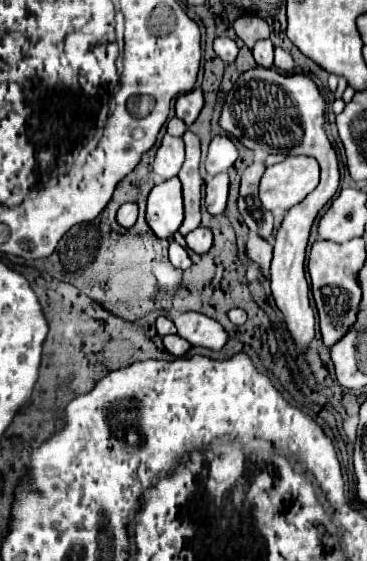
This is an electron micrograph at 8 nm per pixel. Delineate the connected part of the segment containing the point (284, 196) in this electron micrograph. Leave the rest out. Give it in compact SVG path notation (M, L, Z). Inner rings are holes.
M289 156L275 166L267 166L259 196L267 210L289 210L303 202L319 184L319 164L309 156Z

